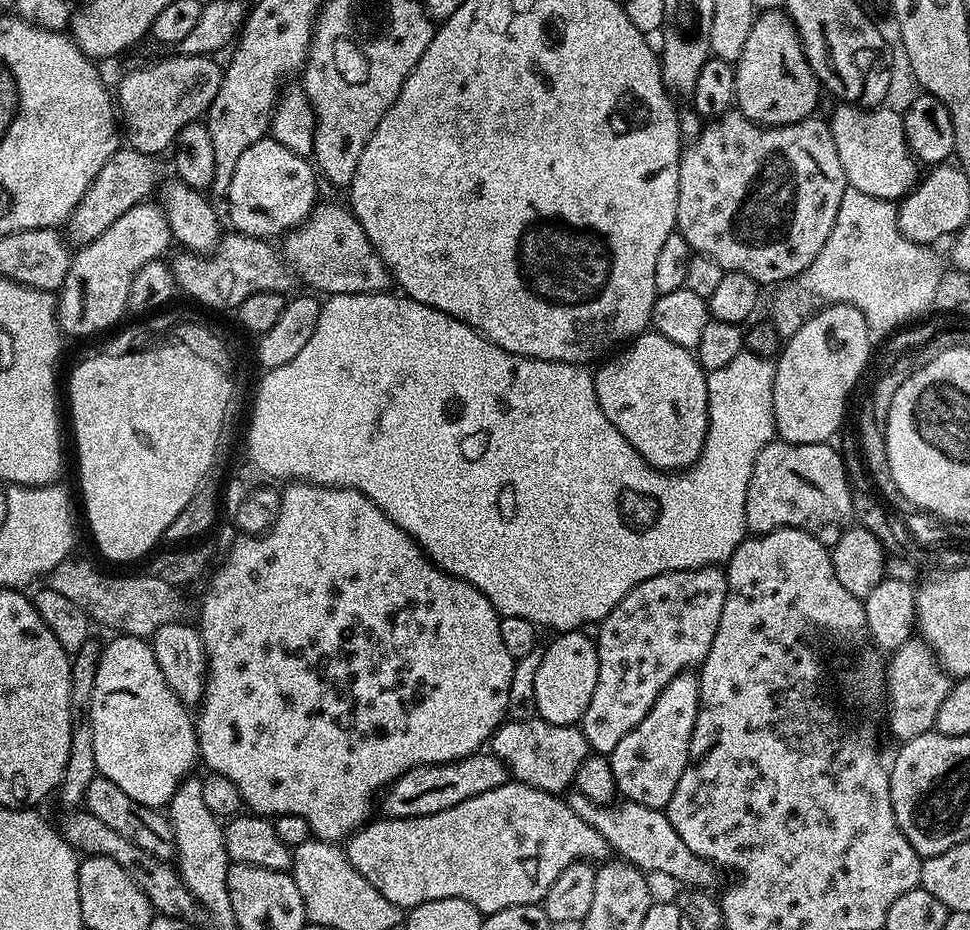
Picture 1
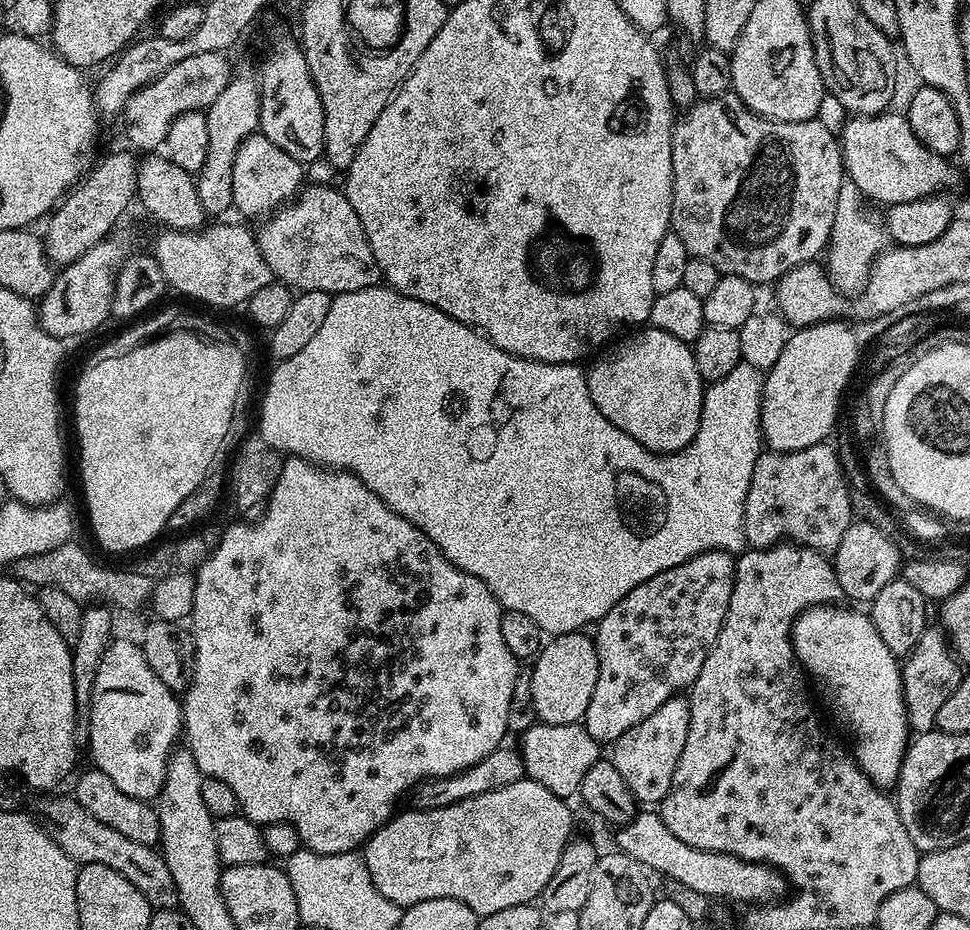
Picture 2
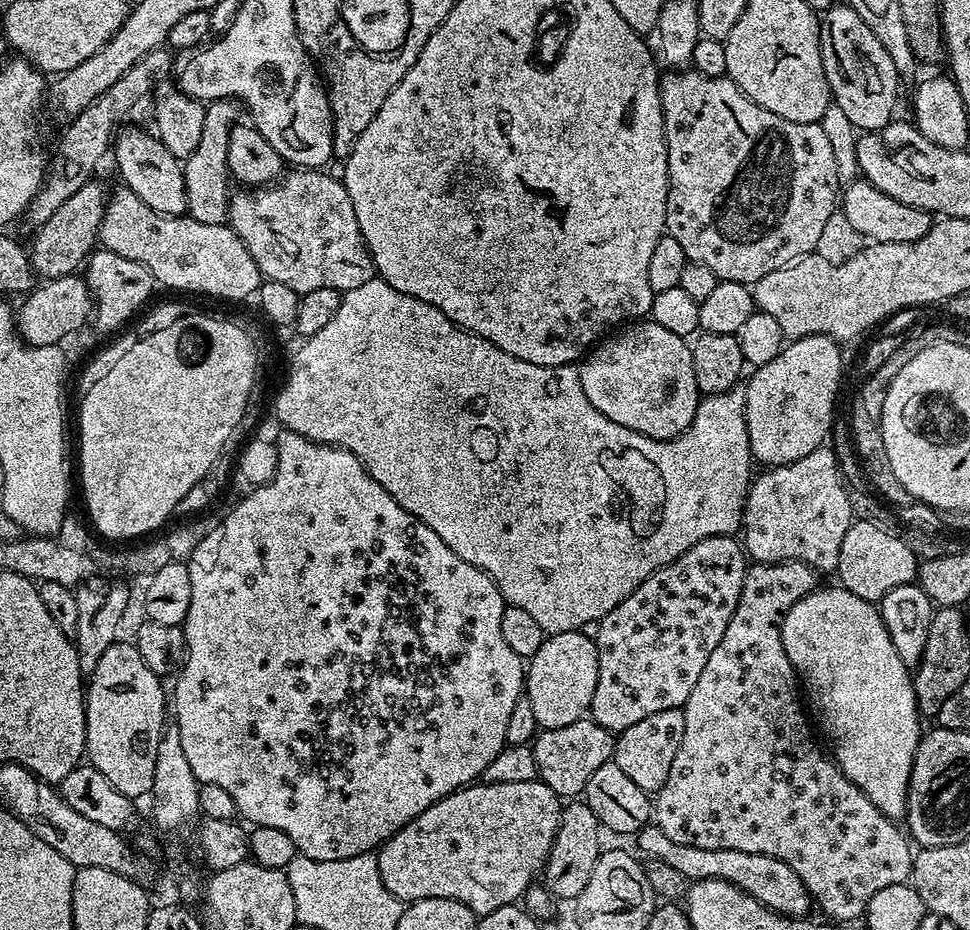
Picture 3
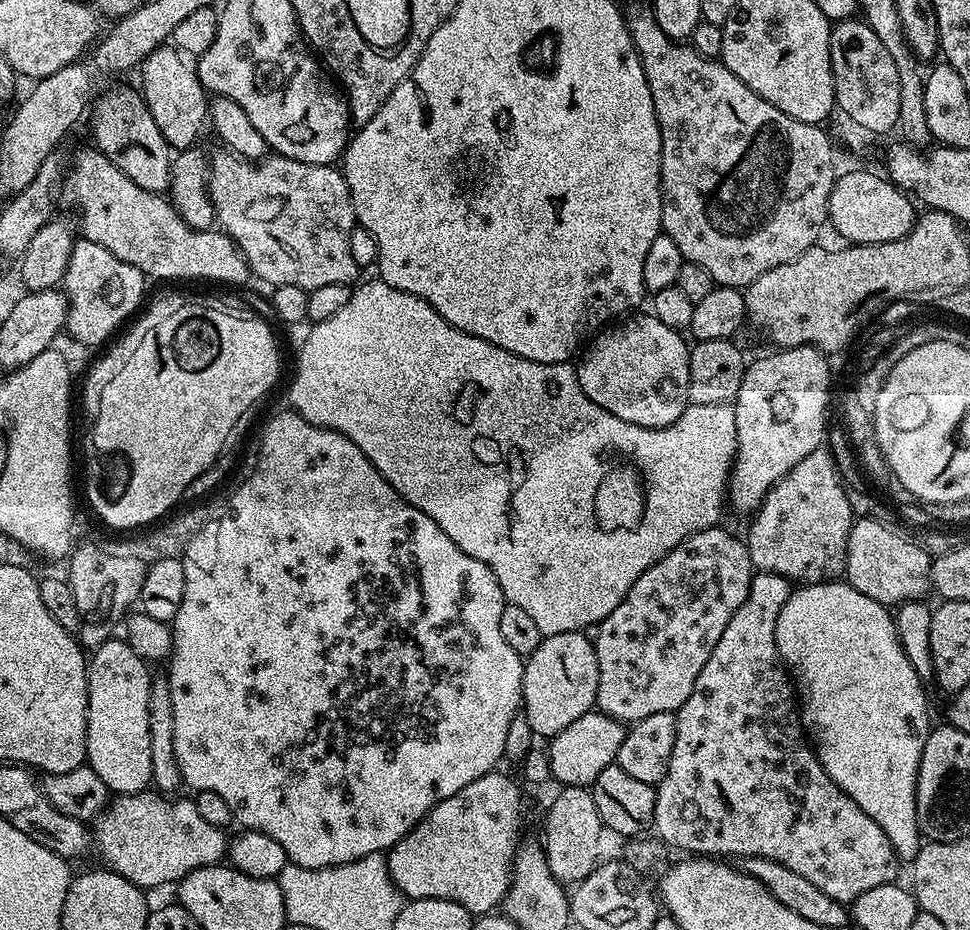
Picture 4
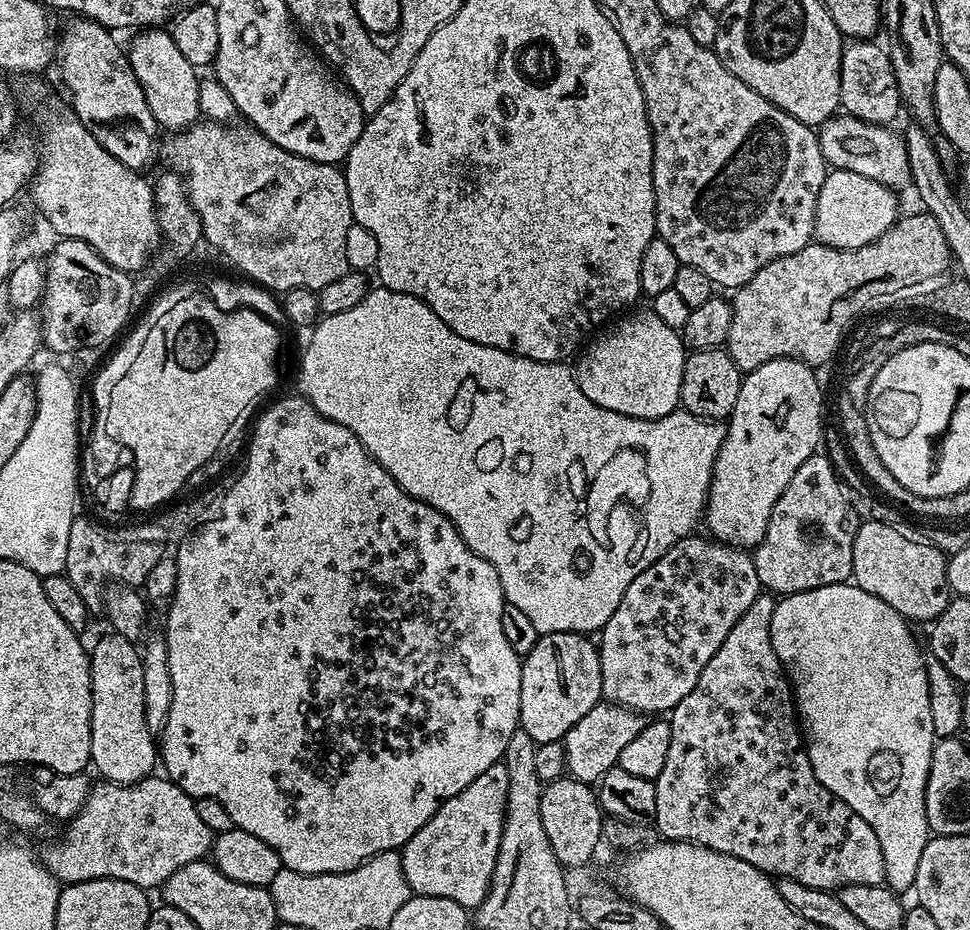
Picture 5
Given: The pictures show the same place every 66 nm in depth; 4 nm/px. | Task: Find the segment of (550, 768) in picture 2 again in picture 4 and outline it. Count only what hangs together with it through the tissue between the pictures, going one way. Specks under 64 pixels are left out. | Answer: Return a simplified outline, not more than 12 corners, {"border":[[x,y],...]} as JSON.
{"border":[[593,710],[551,737],[552,780],[588,788],[615,761],[625,725]]}

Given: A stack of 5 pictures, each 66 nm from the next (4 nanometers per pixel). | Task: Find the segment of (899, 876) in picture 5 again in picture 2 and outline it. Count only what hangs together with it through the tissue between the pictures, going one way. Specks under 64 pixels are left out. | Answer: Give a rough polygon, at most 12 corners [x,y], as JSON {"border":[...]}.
{"border":[[808,608],[796,659],[891,789],[910,743],[901,661],[871,615]]}

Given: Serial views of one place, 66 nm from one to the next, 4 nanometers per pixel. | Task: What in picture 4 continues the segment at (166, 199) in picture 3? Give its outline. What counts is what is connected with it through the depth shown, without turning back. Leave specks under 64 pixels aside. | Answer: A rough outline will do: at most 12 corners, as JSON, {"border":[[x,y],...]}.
{"border":[[135,87],[90,112],[95,147],[142,190],[167,193],[173,149]]}

